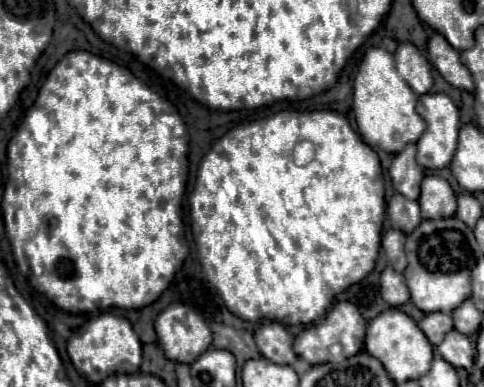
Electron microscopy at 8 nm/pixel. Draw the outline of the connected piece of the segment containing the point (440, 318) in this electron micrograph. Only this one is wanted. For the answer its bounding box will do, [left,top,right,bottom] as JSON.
[419,313,453,345]

